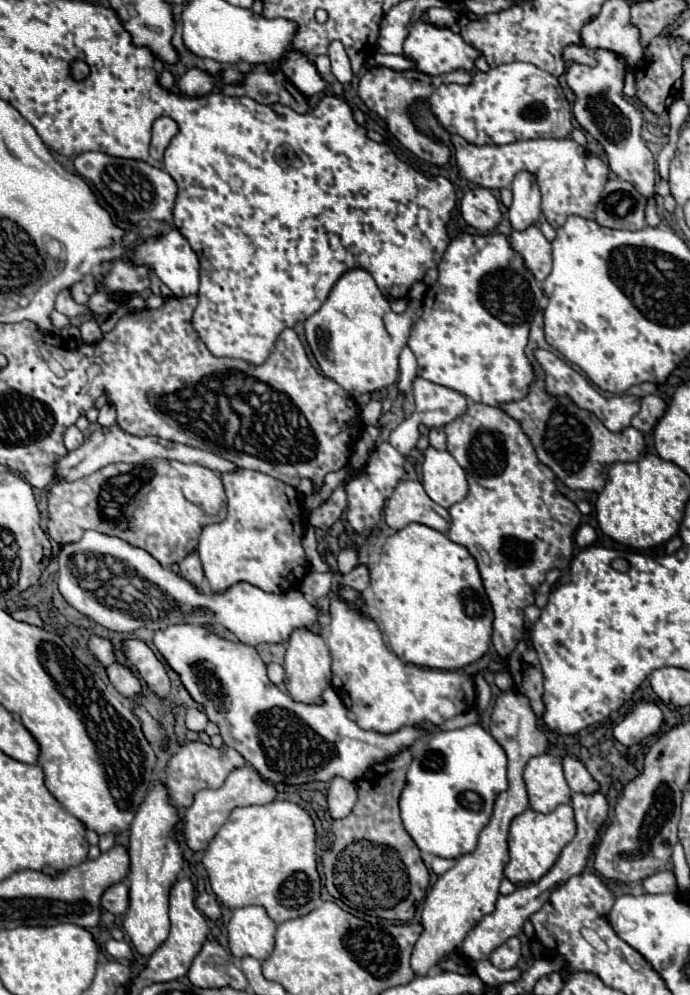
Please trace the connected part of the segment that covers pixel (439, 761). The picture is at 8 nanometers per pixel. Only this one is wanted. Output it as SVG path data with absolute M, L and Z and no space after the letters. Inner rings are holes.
M482 723L466 725L454 731L432 733L422 749L414 749L414 759L406 771L406 785L400 795L400 817L422 853L432 853L436 857L458 859L472 853L480 831L486 827L496 797L506 791L506 753L494 741L494 737L482 727Z

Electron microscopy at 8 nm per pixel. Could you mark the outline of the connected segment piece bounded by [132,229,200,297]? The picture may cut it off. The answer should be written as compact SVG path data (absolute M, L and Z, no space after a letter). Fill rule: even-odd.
M172 229L168 235L162 235L158 239L146 239L132 253L132 261L136 265L148 265L150 269L154 269L156 275L162 279L162 283L166 283L176 297L186 297L186 295L198 293L198 279L200 279L198 277L198 257L190 249L188 241L176 229Z

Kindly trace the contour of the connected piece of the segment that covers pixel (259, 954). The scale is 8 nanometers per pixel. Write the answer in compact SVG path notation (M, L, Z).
M248 905L234 909L228 923L228 943L234 957L250 955L258 961L270 957L274 949L276 923L266 915L264 907Z

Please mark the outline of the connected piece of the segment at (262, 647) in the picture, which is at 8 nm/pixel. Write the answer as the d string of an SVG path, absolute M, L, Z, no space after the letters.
M260 643L258 647L258 653L260 657L264 659L264 663L282 663L284 661L284 653L286 653L286 647L276 643L276 645L270 645L270 643Z

